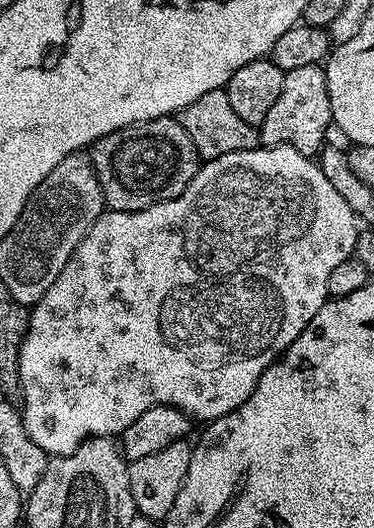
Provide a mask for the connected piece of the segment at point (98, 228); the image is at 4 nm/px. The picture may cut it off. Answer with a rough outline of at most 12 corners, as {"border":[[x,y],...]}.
{"border":[[309,155],[105,209],[31,307],[49,456],[234,412],[358,219]]}

